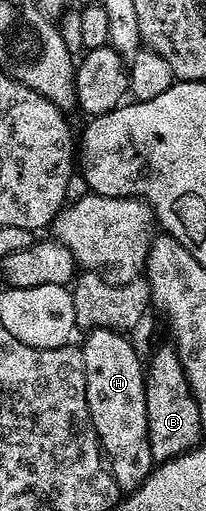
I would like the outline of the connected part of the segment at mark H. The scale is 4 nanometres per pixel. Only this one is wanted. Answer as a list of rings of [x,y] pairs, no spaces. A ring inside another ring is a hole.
[[[92,329],[81,344],[85,367],[85,399],[97,431],[107,468],[124,494],[139,489],[151,473],[147,416],[145,415],[145,361],[139,358],[130,336],[118,329]]]

